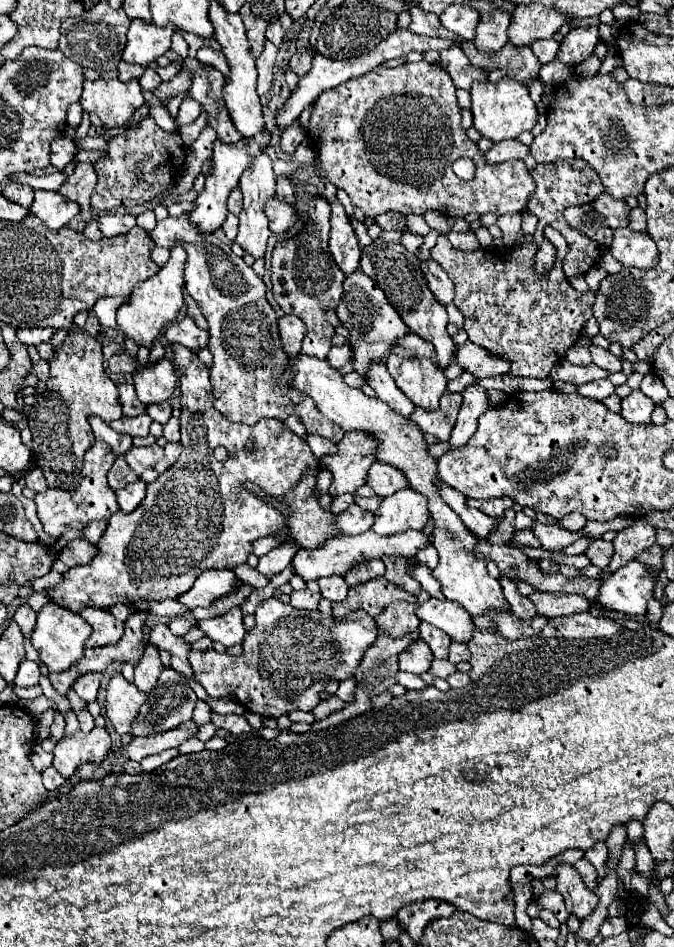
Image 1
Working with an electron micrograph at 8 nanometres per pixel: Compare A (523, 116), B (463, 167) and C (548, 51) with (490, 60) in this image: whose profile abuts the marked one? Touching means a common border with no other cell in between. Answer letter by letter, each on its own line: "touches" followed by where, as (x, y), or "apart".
A: touches (517, 80)
B: apart
C: touches (535, 55)

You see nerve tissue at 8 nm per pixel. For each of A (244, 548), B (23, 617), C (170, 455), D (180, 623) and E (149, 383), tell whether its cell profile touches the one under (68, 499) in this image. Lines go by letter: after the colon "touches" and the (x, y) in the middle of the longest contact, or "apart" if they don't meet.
A: touches (112, 514)
B: apart
C: apart
D: apart
E: apart

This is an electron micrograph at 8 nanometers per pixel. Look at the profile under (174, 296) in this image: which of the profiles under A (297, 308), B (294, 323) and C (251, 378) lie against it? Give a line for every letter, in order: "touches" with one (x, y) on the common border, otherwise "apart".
A: apart
B: apart
C: touches (186, 258)

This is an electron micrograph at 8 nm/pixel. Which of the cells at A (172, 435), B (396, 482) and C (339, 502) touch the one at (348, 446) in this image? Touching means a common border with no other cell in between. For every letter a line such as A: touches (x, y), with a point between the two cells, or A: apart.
A: apart
B: touches (367, 470)
C: touches (344, 493)

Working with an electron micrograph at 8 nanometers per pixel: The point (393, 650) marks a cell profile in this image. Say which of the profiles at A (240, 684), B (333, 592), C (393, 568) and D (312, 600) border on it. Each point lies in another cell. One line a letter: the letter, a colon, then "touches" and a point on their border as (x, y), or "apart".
A: touches (364, 653)
B: apart
C: apart
D: apart

